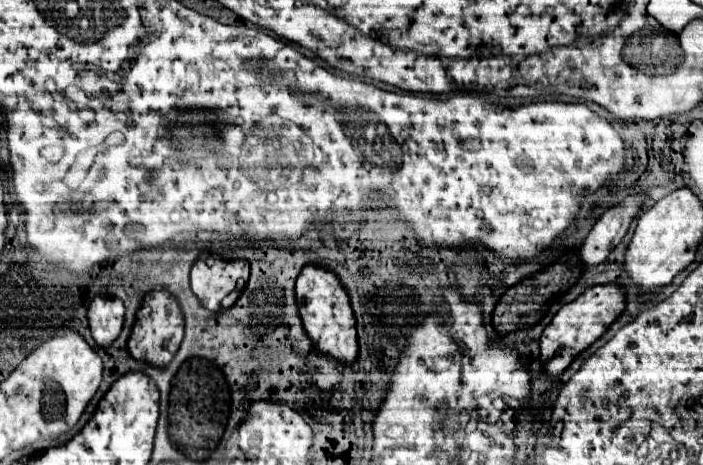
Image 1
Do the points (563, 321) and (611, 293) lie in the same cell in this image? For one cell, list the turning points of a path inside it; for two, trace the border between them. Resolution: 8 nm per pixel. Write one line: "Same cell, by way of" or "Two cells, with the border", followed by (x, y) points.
Same cell, by way of (564, 314), (601, 308)

